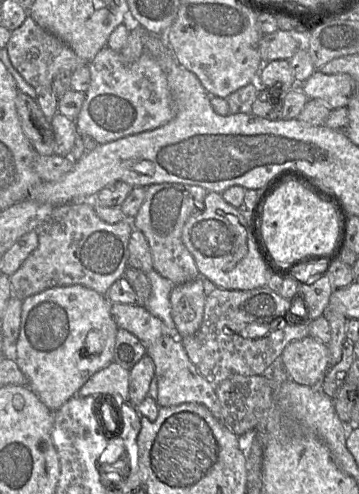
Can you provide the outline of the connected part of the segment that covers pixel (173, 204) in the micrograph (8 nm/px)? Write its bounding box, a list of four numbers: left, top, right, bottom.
[132,183,208,285]

